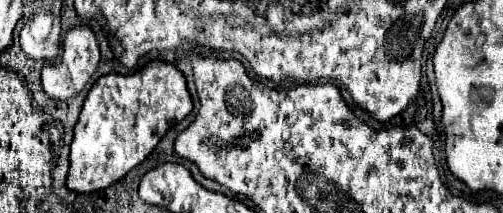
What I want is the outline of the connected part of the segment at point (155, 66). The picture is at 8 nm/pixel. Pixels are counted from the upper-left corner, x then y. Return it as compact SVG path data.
M154 60L128 76L122 74L100 76L96 84L90 88L80 118L74 126L74 138L70 144L70 172L66 186L76 192L98 192L108 188L124 174L128 174L134 166L138 166L154 150L154 146L162 140L162 136L170 130L170 126L186 118L192 112L192 108L194 104L188 94L186 78L174 64Z

